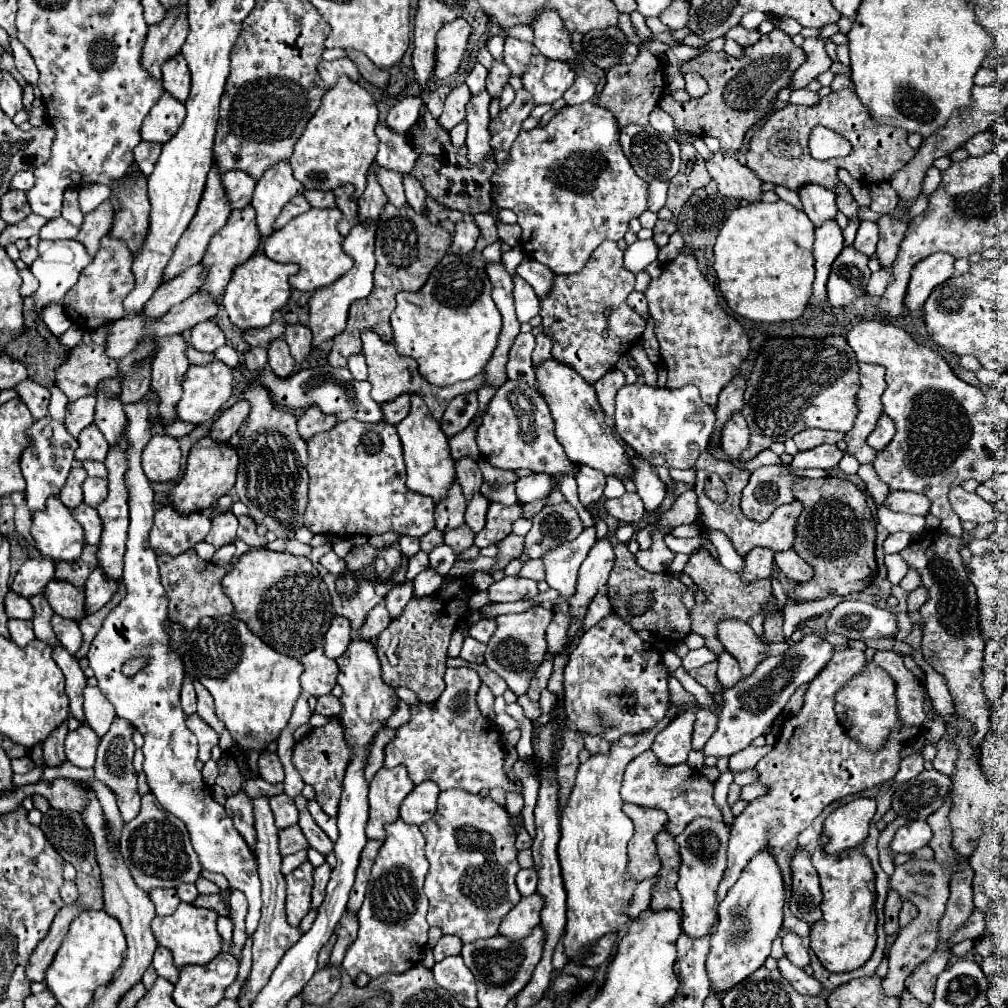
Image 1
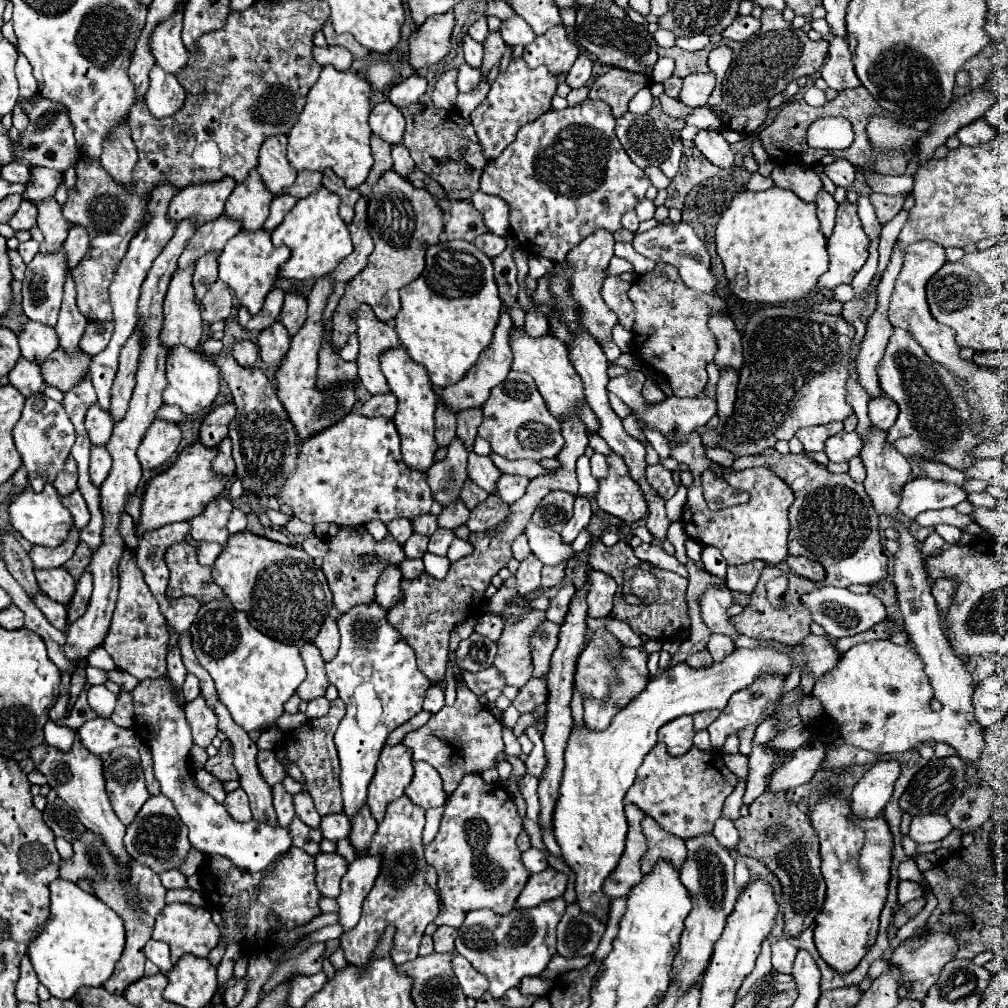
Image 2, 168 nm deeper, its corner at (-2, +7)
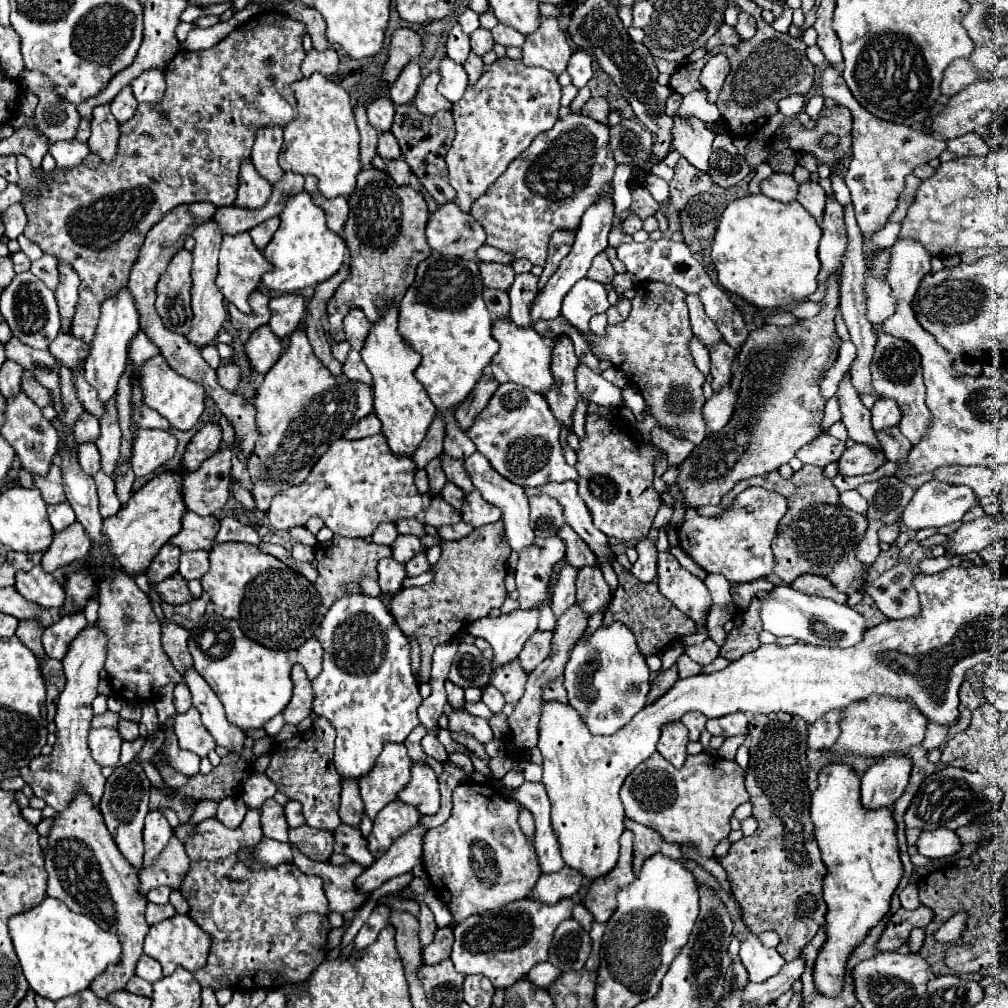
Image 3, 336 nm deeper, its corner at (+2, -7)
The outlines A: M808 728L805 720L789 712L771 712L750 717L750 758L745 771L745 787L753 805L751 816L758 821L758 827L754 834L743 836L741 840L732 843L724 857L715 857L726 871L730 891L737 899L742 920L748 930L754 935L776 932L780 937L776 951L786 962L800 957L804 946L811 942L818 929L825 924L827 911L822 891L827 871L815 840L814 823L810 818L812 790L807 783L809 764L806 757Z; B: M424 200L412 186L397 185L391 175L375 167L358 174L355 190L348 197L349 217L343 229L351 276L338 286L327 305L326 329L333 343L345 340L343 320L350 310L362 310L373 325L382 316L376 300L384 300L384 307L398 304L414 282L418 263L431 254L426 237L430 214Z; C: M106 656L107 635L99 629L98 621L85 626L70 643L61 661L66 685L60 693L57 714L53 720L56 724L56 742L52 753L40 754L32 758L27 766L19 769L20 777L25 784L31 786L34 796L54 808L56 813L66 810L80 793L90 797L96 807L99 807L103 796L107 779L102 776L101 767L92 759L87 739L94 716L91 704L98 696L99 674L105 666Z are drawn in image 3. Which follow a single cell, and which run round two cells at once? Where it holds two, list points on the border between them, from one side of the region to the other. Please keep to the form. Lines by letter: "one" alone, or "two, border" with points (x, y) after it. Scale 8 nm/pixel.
A: one
B: one
C: one

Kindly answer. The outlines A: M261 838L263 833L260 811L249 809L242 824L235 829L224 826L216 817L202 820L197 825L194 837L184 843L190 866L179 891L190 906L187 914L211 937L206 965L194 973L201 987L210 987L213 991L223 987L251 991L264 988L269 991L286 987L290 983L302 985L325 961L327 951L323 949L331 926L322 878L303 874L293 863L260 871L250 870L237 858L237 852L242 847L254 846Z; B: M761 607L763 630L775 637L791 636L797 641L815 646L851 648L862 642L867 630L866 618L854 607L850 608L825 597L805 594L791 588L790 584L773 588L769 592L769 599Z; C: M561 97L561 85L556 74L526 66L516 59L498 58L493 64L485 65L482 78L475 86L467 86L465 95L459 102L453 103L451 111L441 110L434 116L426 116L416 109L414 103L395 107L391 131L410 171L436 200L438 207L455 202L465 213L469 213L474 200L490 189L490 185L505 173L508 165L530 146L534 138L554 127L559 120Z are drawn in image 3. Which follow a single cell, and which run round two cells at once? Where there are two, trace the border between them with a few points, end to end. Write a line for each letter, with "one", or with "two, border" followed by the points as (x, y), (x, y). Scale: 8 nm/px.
A: one
B: one
C: two, border (451, 111), (454, 137), (445, 156), (445, 162), (446, 174), (454, 190), (455, 201)

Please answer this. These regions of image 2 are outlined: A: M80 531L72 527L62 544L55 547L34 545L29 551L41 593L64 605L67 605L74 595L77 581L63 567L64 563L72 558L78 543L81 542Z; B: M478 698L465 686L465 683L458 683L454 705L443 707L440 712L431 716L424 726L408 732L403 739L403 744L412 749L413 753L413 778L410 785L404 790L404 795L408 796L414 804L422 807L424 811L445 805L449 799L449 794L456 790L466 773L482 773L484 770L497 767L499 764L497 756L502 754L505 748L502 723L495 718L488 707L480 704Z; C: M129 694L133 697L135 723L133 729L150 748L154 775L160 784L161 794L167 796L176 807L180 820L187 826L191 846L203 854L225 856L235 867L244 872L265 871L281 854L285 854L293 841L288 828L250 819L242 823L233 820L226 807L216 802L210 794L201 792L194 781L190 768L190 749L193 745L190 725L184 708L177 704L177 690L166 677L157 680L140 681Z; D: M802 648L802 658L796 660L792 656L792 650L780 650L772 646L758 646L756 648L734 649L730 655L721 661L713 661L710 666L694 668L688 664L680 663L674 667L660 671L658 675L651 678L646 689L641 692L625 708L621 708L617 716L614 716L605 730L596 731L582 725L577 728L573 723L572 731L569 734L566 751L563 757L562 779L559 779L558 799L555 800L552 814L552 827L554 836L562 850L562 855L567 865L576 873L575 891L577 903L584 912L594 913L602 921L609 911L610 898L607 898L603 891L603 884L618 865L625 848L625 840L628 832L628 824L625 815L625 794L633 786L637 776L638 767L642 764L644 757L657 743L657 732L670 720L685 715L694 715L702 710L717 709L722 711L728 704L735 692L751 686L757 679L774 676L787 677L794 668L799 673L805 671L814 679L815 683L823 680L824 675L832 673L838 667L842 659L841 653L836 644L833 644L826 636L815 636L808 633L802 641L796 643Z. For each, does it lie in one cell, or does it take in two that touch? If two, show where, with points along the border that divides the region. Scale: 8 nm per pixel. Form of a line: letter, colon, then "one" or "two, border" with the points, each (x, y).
A: two, border (62, 567), (48, 568), (35, 569)
B: two, border (413, 761), (422, 760), (429, 763), (439, 774), (442, 780), (442, 787), (448, 794)
C: one
D: one

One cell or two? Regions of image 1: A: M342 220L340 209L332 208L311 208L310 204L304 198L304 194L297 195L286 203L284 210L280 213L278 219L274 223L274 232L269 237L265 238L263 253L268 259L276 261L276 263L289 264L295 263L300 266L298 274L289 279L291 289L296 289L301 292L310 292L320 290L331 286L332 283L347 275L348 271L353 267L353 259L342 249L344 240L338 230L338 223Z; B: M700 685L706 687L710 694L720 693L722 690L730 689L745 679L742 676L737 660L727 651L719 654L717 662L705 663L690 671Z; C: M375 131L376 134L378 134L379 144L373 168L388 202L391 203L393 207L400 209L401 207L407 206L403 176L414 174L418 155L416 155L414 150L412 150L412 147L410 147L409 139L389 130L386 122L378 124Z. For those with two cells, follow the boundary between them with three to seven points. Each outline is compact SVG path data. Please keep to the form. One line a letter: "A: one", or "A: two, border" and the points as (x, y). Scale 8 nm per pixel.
A: two, border (311, 208), (297, 214), (284, 226), (275, 230)
B: two, border (717, 662), (717, 681), (722, 689)
C: two, border (374, 165), (399, 171), (403, 175)

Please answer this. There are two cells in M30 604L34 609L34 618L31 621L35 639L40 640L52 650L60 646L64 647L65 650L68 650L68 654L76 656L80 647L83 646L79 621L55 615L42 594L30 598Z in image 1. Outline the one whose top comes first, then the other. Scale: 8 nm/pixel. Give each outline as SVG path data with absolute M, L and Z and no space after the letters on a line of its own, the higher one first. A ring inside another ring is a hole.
M42 594L34 595L34 597L30 598L30 604L34 609L34 618L31 621L33 622L35 639L40 640L41 643L52 648L52 650L60 647L60 640L54 632L51 622L55 613L46 598Z
M54 615L51 622L52 628L60 640L61 647L68 650L68 654L76 656L80 647L83 646L83 635L80 630L79 621Z

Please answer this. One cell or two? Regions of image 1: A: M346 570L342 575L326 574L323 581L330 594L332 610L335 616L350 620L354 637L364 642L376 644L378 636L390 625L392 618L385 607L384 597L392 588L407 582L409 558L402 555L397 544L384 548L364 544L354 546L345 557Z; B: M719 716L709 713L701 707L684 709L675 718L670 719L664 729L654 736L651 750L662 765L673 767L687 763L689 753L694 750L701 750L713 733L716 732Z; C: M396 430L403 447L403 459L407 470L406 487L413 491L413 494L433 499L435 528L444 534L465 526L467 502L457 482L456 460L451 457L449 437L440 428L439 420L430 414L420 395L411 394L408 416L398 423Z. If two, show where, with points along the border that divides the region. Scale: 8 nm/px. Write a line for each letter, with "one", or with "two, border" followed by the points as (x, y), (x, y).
A: two, border (382, 599), (365, 616), (363, 623), (354, 632)
B: two, border (693, 709), (694, 724), (690, 742), (692, 749)
C: two, border (456, 481), (451, 486), (446, 499), (435, 503)

